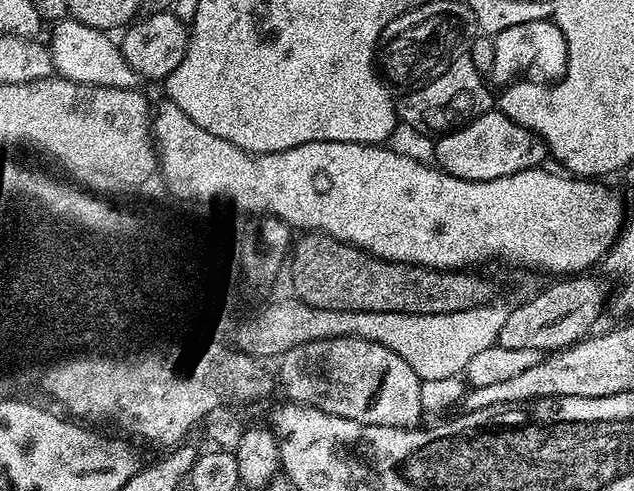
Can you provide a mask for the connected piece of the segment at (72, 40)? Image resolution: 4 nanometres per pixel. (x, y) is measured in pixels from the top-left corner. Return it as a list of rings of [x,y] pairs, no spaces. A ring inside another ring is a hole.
[[[72,18],[56,21],[52,25],[53,37],[47,40],[47,47],[53,56],[56,75],[65,76],[80,84],[91,86],[111,86],[112,88],[137,88],[139,77],[127,66],[118,41],[108,40],[99,28],[81,24]]]

